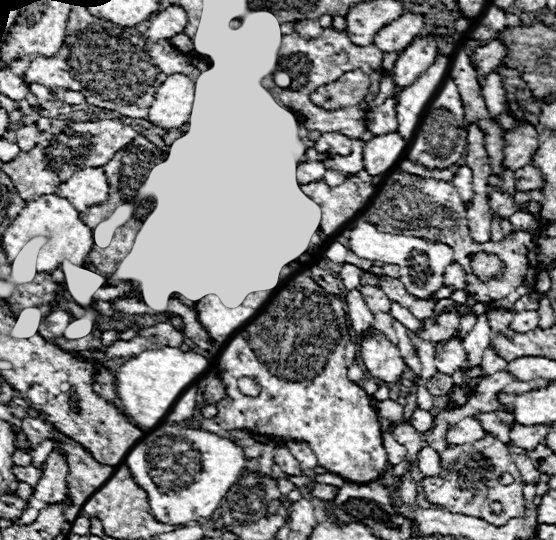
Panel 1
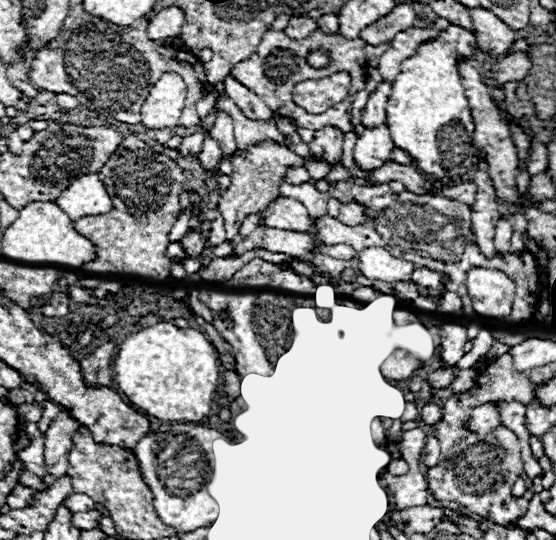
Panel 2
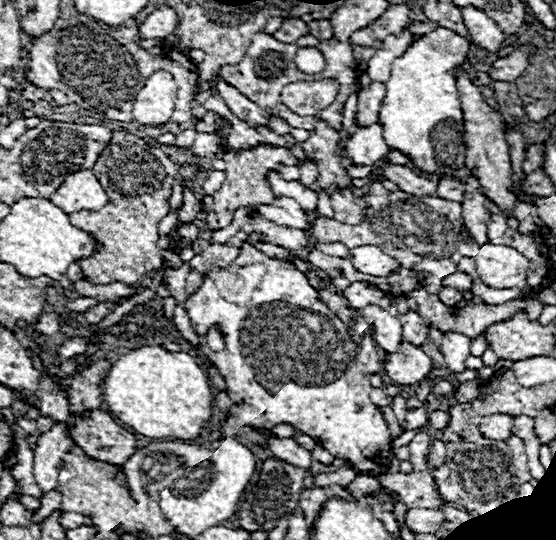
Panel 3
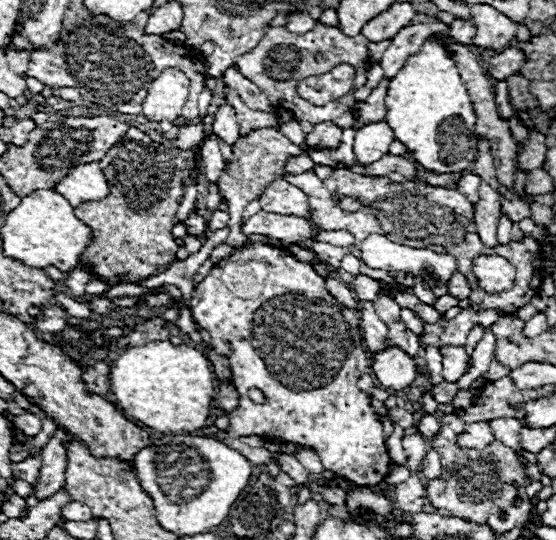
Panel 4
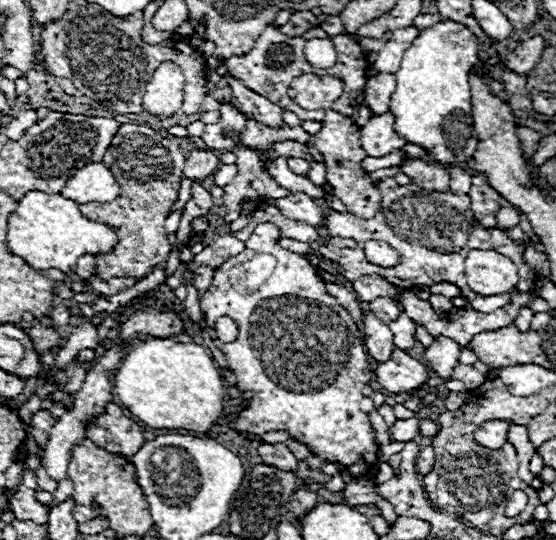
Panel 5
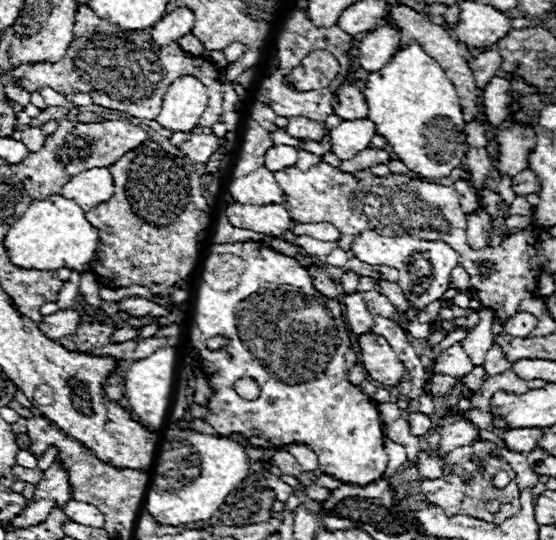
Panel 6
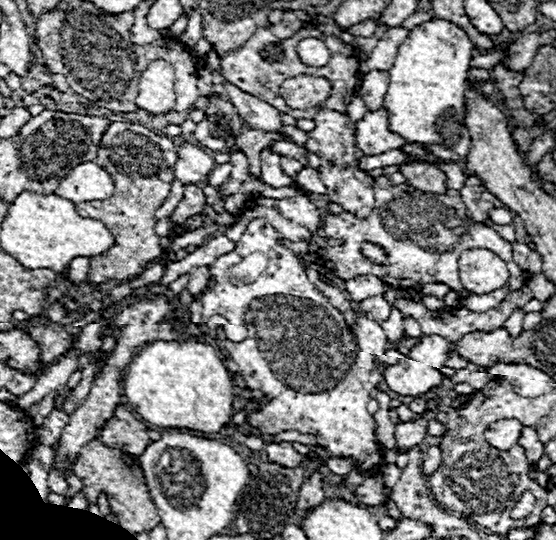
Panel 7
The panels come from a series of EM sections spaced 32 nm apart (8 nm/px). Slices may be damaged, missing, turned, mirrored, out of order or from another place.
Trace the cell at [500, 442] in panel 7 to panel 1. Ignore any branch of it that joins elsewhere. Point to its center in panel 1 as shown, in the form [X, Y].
[468, 431]

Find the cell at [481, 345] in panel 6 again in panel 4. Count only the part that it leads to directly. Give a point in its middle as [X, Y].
[484, 351]

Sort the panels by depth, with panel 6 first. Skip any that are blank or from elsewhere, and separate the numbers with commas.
6, 1, 4, 2, 3, 5, 7

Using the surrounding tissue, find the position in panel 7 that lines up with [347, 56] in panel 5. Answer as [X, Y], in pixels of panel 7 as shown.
[340, 55]

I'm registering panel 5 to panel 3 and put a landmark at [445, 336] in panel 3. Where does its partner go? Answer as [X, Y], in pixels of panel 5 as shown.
[436, 343]

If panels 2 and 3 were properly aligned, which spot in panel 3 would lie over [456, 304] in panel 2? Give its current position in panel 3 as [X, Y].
[468, 279]

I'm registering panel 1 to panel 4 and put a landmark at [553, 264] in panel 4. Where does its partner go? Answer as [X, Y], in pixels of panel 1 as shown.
[547, 259]

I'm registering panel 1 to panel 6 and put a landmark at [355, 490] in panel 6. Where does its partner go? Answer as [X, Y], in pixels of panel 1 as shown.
[356, 488]

